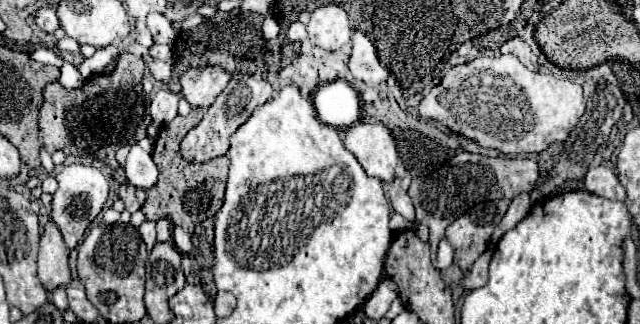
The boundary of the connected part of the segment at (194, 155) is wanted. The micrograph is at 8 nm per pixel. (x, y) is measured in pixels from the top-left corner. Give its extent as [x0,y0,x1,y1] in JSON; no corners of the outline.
[179,75,273,163]

